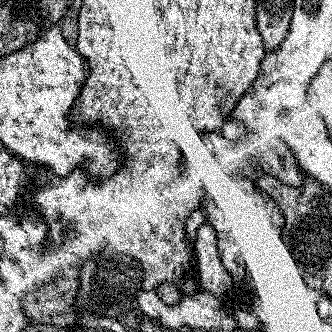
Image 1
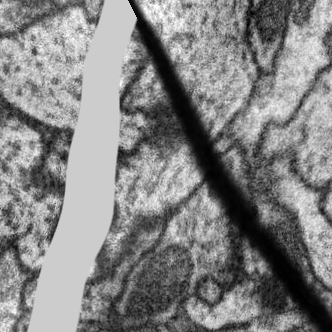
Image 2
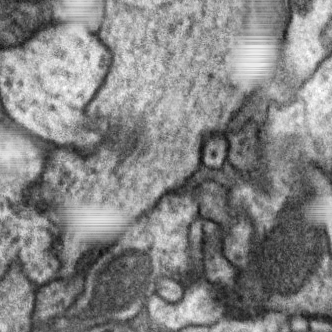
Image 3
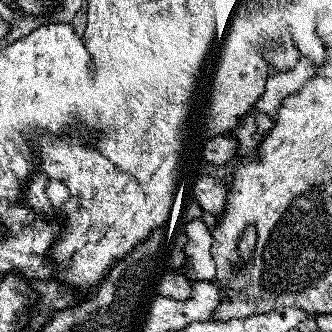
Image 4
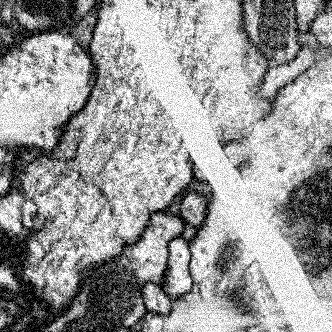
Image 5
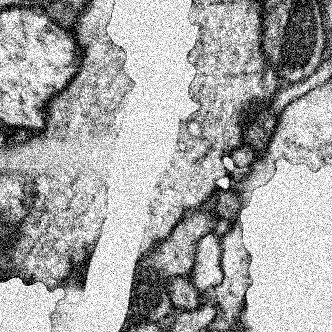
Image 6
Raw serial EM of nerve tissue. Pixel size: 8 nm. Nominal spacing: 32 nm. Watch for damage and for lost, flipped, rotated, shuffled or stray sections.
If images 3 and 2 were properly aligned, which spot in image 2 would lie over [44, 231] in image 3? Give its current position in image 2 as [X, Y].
[43, 217]

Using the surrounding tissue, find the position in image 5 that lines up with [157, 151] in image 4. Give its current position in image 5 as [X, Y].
[126, 165]

